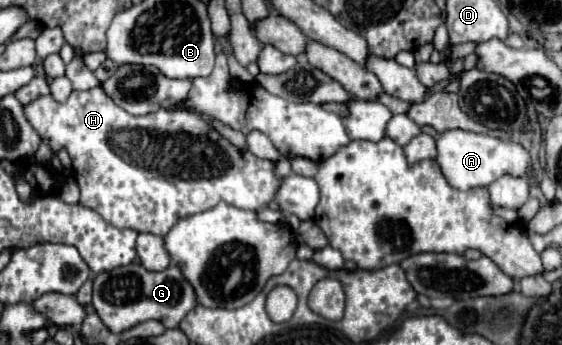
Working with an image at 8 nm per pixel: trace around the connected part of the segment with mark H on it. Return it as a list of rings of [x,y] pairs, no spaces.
[[[94,87],[94,89],[88,89],[88,91],[72,91],[72,95],[68,97],[66,103],[56,103],[50,95],[46,97],[38,97],[36,101],[32,101],[30,105],[24,107],[24,113],[28,117],[28,121],[32,123],[32,127],[38,131],[38,135],[42,139],[48,139],[52,149],[58,151],[60,147],[64,147],[72,159],[72,169],[74,169],[74,175],[76,175],[76,181],[78,181],[78,187],[80,187],[80,203],[84,207],[90,207],[94,209],[96,213],[100,213],[108,223],[112,223],[114,227],[120,227],[120,229],[134,229],[138,233],[152,233],[152,235],[166,235],[170,231],[170,227],[180,219],[180,217],[186,217],[186,215],[192,215],[192,213],[198,213],[198,211],[206,211],[214,205],[218,205],[220,201],[226,201],[228,205],[234,205],[238,209],[254,209],[254,211],[260,211],[264,209],[272,199],[274,199],[274,193],[280,185],[280,179],[274,177],[272,169],[274,169],[274,163],[272,161],[264,161],[264,159],[258,159],[254,157],[250,151],[238,151],[230,145],[228,139],[224,139],[216,129],[212,129],[212,125],[208,125],[204,119],[200,119],[198,115],[186,111],[186,109],[160,109],[156,113],[150,113],[150,115],[144,115],[144,117],[134,117],[130,113],[126,113],[124,109],[120,109],[110,97],[106,97],[106,93],[102,91],[102,87]]]

